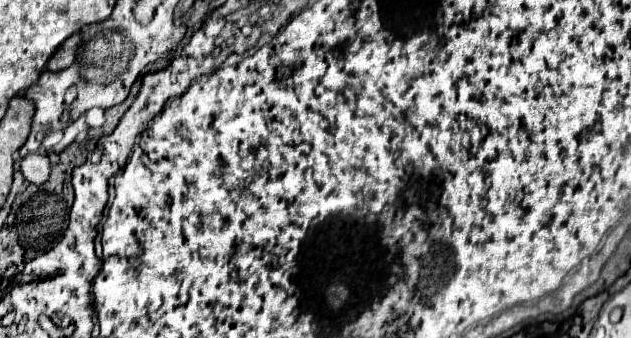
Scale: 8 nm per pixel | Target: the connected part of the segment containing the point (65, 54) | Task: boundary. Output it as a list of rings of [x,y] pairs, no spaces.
[[[76,33],[76,35],[72,35],[72,37],[68,37],[68,39],[60,45],[60,49],[52,55],[52,59],[48,61],[46,69],[48,69],[48,71],[60,71],[60,69],[70,67],[70,65],[76,61],[76,53],[78,53],[80,43],[82,43],[80,33]]]

